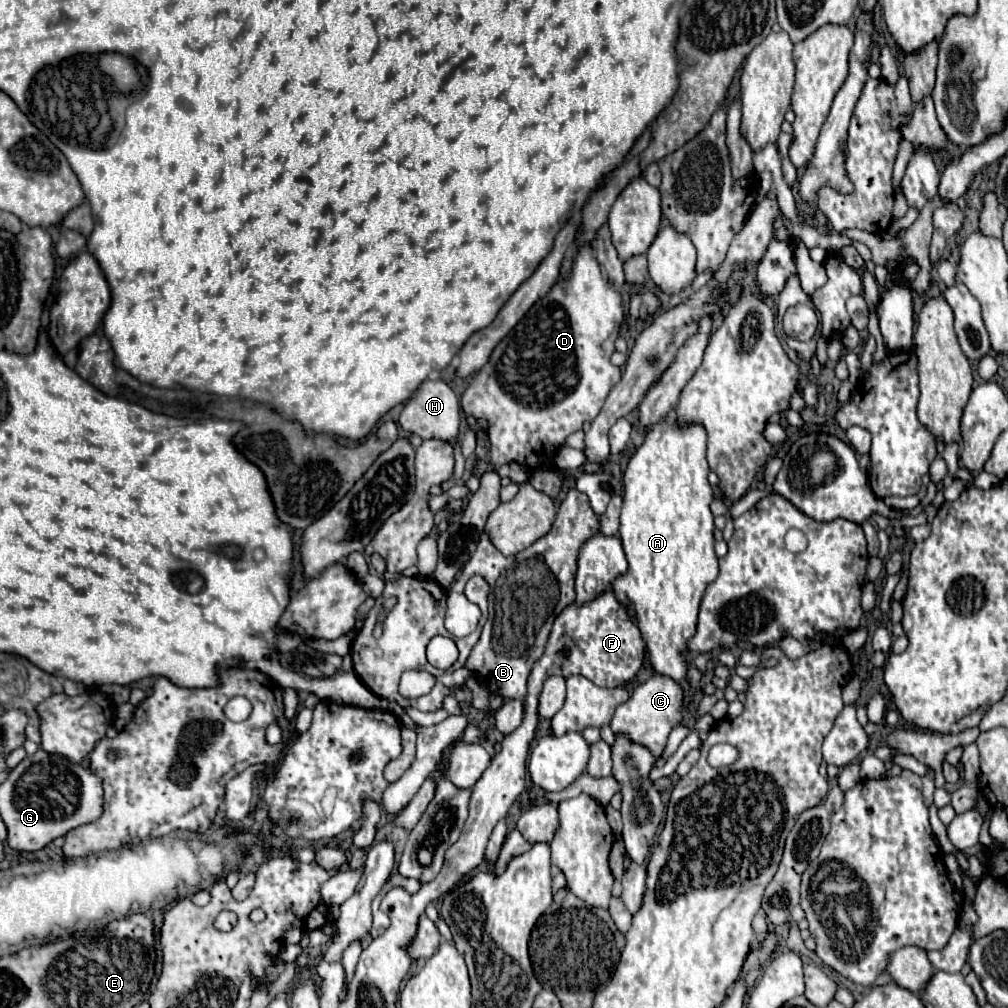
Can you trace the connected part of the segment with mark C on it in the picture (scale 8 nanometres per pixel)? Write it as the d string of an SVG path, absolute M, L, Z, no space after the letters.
M655 673L645 683L637 685L635 691L631 693L631 697L617 707L613 721L611 721L611 729L623 731L623 735L631 735L631 739L635 739L635 743L643 743L645 747L649 747L649 751L655 757L661 757L671 729L675 725L679 725L683 719L683 709L685 709L683 685L667 675Z

